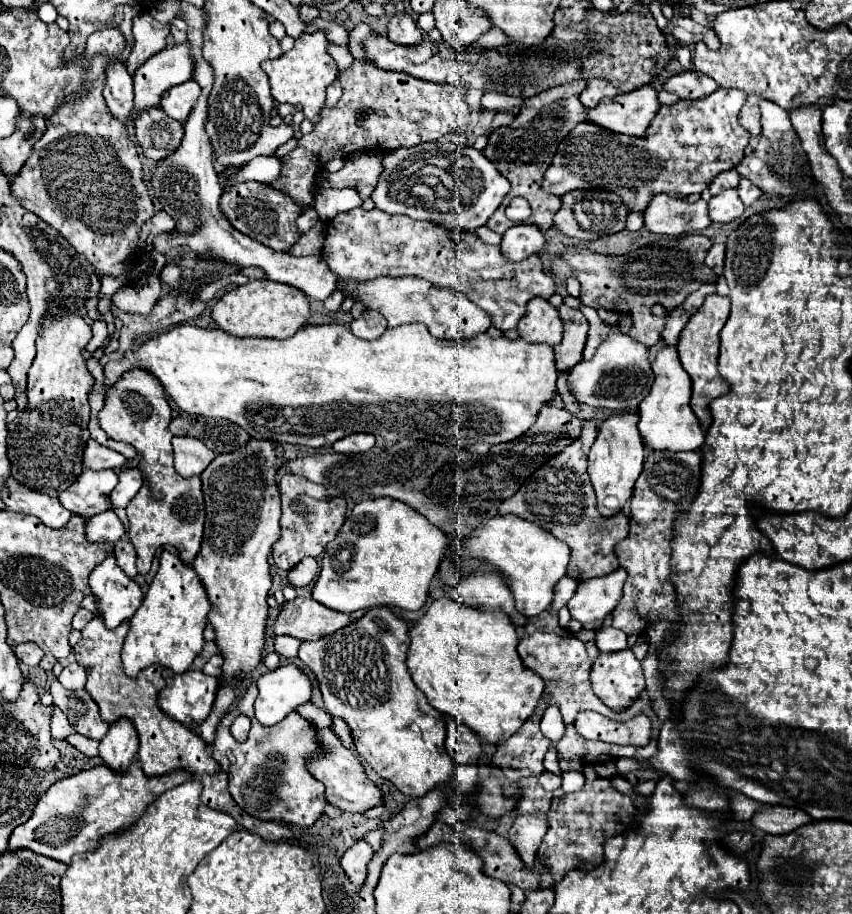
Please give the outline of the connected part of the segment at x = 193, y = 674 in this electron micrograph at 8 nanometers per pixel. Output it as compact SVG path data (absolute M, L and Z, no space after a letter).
M163 669L167 687L159 693L159 707L185 727L195 727L207 719L213 709L221 681L203 671L185 671L181 675Z

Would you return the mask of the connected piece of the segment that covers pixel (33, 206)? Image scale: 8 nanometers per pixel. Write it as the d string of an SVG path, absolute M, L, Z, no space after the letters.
M107 57L91 59L83 97L63 103L47 119L47 129L35 143L23 171L7 175L11 193L19 203L59 231L75 251L85 255L99 277L121 275L133 265L137 233L157 213L141 179L141 161L135 145L129 141L127 127L111 117L103 101L105 65Z

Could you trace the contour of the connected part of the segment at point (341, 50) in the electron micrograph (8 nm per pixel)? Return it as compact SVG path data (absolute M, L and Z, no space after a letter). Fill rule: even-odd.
M329 43L329 55L335 59L337 67L343 69L343 67L349 67L349 63L353 63L353 55L347 47L343 45L335 45L335 43Z

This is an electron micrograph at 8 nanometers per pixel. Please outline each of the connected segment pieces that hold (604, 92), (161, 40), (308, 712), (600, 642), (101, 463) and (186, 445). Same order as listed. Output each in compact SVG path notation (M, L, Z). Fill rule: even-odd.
M589 79L585 89L581 91L579 99L585 107L597 107L601 99L613 97L615 93L619 93L619 91L617 91L617 87L611 87L611 83L603 81L603 79Z
M141 13L133 19L133 51L127 59L127 71L133 75L139 65L143 65L151 55L163 51L167 47L169 25L159 23L149 13Z
M307 703L307 705L299 707L299 709L297 709L297 713L299 713L301 717L305 717L305 719L307 719L311 725L315 725L317 729L331 727L331 721L333 721L333 717L331 717L327 711L323 711L323 709L315 707L313 703Z
M601 627L595 633L595 643L601 653L615 653L627 649L627 635L615 627Z
M93 439L87 441L87 449L83 451L83 467L91 469L91 471L121 467L125 461L127 459L121 453L117 453L117 451L109 449L109 447L103 447Z
M173 437L175 449L175 471L181 477L201 475L203 469L215 459L215 453L193 437Z

